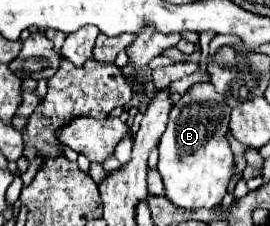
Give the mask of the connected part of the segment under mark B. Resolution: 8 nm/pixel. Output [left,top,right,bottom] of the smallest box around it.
[158,84,234,210]

